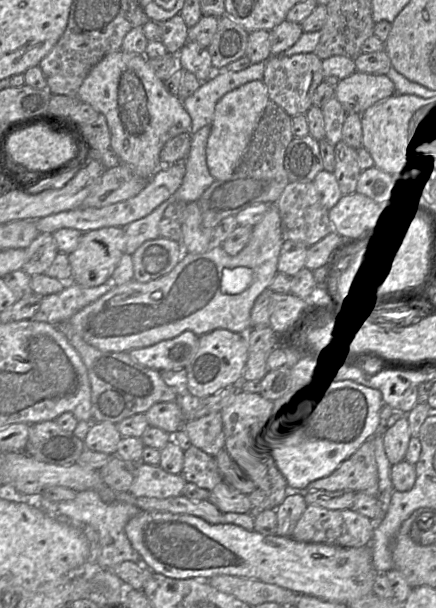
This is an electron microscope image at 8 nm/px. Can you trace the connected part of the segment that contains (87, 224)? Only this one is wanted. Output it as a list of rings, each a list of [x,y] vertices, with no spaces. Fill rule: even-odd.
[[[179,161],[164,165],[146,184],[142,191],[134,197],[100,208],[81,207],[75,210],[63,211],[36,220],[36,227],[40,233],[53,234],[62,228],[76,229],[82,233],[105,227],[125,227],[128,224],[146,217],[160,204],[169,199],[181,186],[185,176],[185,163]]]

